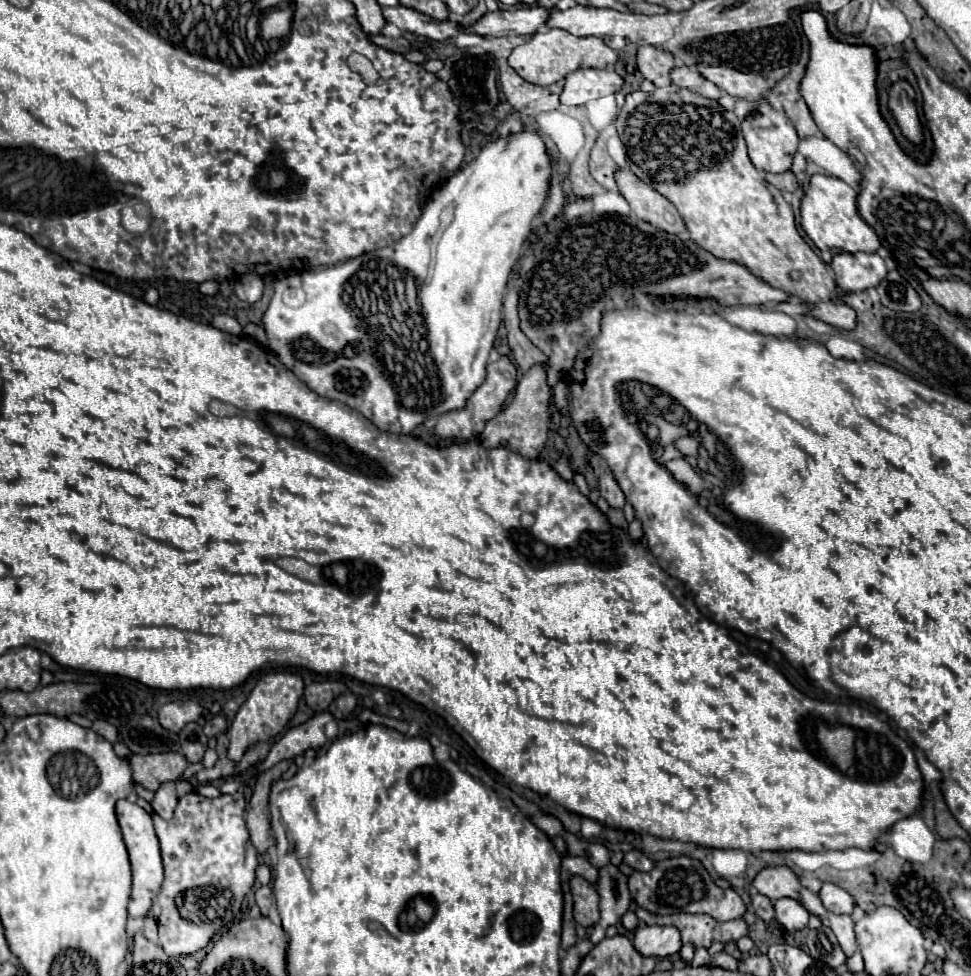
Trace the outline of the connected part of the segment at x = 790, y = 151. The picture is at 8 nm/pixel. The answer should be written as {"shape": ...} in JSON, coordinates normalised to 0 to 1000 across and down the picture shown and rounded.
{"shape":[[[758,102],[756,117],[760,119],[760,123],[764,127],[764,135],[766,135],[766,141],[768,141],[770,160],[772,160],[774,168],[781,174],[797,176],[797,178],[814,174],[816,162],[820,158],[824,141],[822,141],[818,129],[816,129],[816,125],[812,123],[812,119],[799,115],[791,105],[777,107],[777,105],[764,105],[764,102]]]}

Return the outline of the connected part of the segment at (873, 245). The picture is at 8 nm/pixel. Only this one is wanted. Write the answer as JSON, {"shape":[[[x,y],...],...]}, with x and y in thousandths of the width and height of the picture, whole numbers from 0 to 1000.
{"shape":[[[838,178],[834,191],[826,203],[826,219],[824,230],[832,244],[844,256],[857,258],[902,258],[906,254],[906,246],[898,232],[890,227],[882,211],[884,197],[875,193],[871,186],[851,178]]]}

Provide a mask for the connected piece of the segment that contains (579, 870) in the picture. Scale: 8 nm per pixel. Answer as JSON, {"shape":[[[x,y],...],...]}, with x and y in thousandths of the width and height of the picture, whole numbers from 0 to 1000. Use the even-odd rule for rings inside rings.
{"shape":[[[581,877],[579,879],[579,898],[585,904],[589,898],[599,898],[606,904],[616,902],[616,889],[612,889],[604,879],[599,877]]]}

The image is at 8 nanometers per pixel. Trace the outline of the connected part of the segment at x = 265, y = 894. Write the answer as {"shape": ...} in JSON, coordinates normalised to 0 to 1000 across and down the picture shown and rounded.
{"shape":[[[268,908],[268,910],[264,912],[264,926],[266,926],[266,930],[268,930],[268,934],[270,934],[272,939],[276,939],[276,932],[278,932],[280,924],[282,924],[280,910],[278,910],[278,908]]]}

